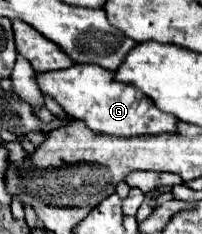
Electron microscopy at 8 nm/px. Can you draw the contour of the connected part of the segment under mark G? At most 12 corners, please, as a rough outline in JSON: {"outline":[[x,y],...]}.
{"outline":[[82,63],[34,75],[68,115],[106,135],[176,131],[114,73]]}

